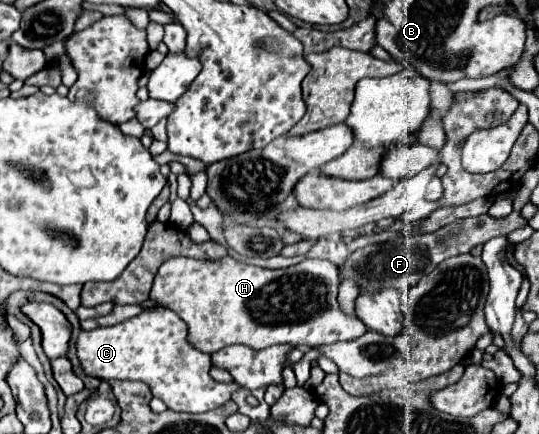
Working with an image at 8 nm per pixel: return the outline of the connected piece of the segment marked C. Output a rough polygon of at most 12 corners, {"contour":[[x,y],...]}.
{"contour":[[165,307],[81,331],[89,377],[143,381],[167,409],[205,413],[239,389]]}

